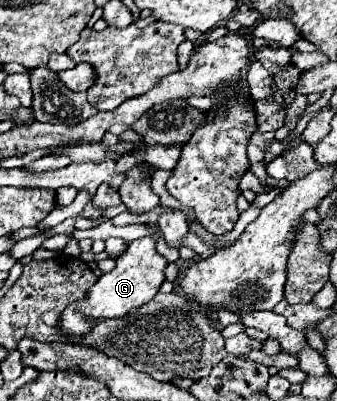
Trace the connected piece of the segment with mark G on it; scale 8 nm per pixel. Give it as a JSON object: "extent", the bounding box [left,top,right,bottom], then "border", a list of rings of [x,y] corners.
{"extent":[59,236,167,338],"border":[[[147,236],[147,238],[139,238],[139,240],[131,242],[129,250],[117,258],[117,266],[111,272],[103,274],[89,288],[87,296],[69,304],[69,308],[63,310],[61,320],[59,320],[61,334],[67,338],[85,338],[93,328],[91,320],[123,318],[129,312],[135,312],[137,308],[141,308],[145,302],[149,302],[157,294],[159,286],[165,280],[165,276],[163,276],[165,266],[167,266],[167,260],[155,250],[153,238]]]}

